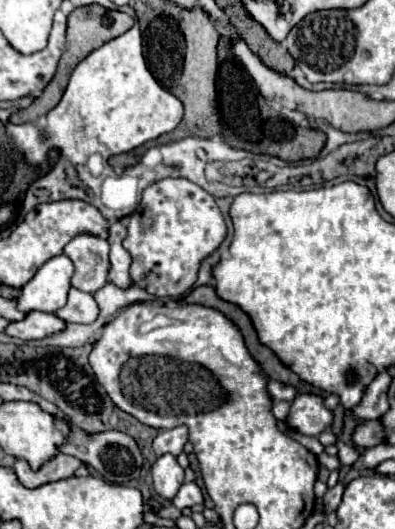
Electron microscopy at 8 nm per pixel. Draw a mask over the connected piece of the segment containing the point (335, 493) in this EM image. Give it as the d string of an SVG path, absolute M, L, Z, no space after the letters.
M338 483L336 487L328 489L328 493L324 495L324 503L326 503L326 513L336 509L340 505L340 499L342 499L342 493L344 493L344 483Z

